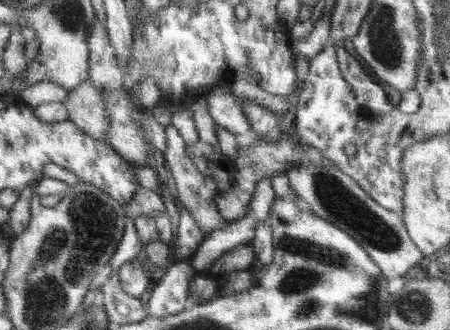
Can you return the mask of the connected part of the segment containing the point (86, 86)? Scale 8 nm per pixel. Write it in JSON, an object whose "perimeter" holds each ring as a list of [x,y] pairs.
{"perimeter":[[[88,80],[68,93],[68,99],[63,103],[67,108],[68,121],[81,129],[87,136],[109,145],[107,129],[109,117],[105,112],[103,97],[98,89]]]}

